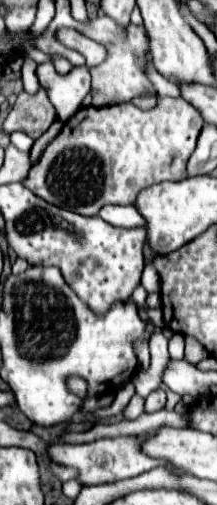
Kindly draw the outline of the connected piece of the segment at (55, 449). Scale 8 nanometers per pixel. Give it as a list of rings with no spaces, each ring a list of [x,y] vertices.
[[[121,436],[121,438],[99,438],[89,444],[51,444],[47,448],[47,456],[51,462],[59,466],[69,466],[79,472],[77,480],[83,486],[91,484],[103,484],[103,482],[117,482],[125,478],[139,476],[147,470],[153,470],[155,466],[169,466],[161,464],[159,460],[153,460],[151,456],[145,456],[141,450],[141,438],[137,436]]]

